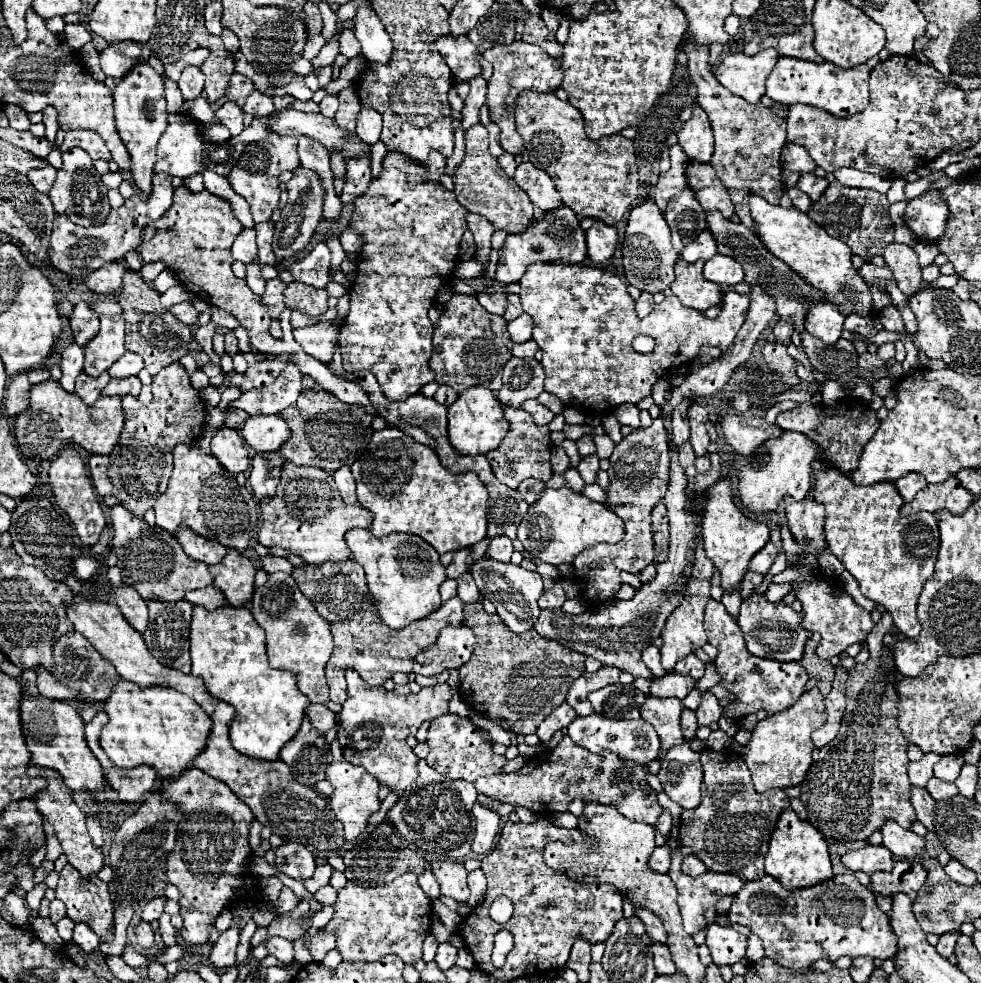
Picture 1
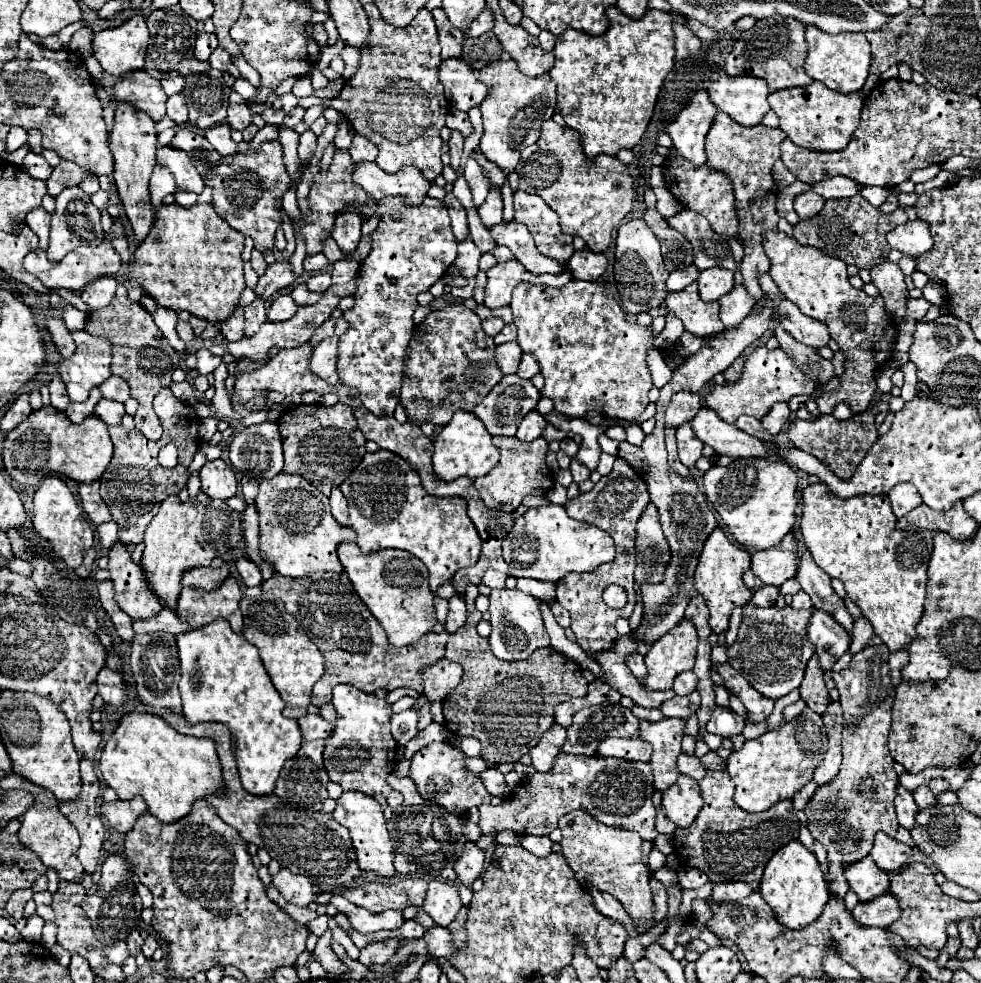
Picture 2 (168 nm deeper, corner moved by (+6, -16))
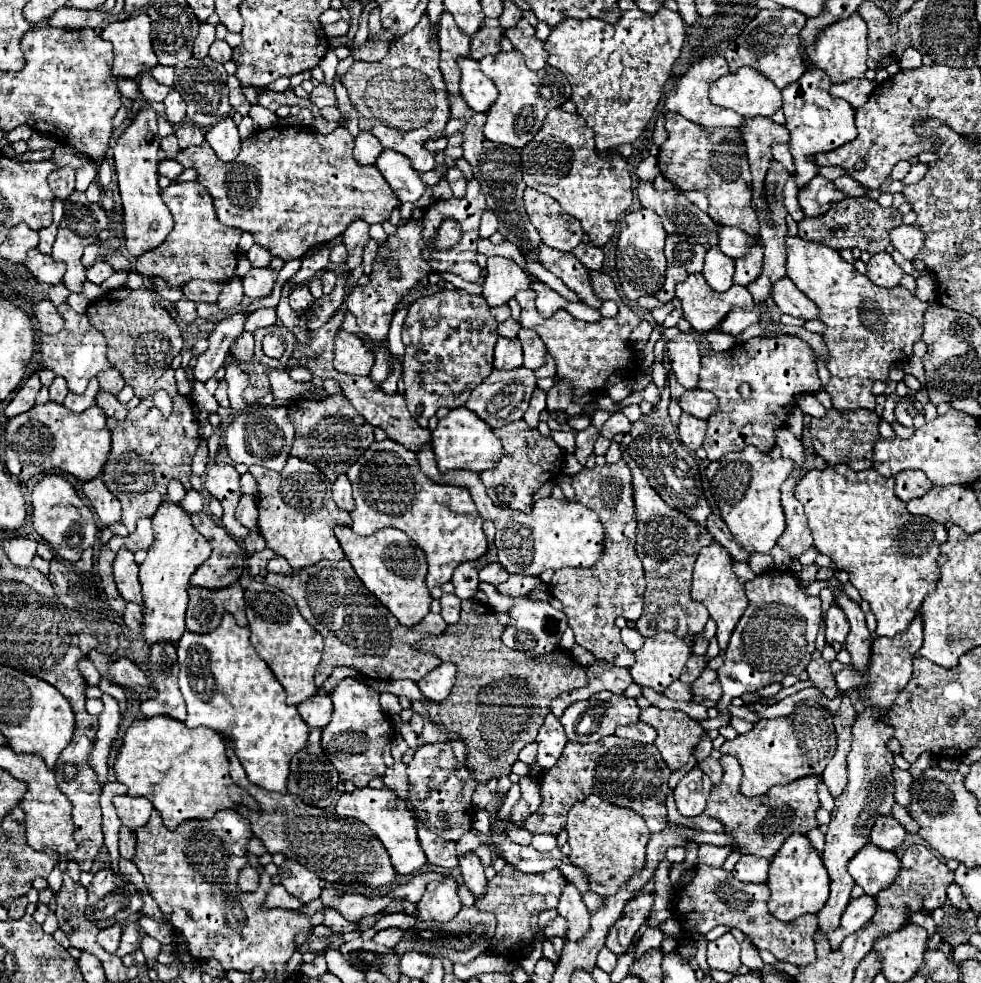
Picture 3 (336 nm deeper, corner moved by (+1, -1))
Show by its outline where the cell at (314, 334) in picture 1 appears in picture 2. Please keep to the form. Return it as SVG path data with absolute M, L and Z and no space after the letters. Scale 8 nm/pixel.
M330 336L314 348L310 358L310 370L328 384L340 384L336 362L338 362L338 336Z

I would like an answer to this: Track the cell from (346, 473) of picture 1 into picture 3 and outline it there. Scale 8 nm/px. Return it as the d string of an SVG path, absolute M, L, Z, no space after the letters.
M339 475L337 481L333 483L333 501L345 509L345 511L353 511L353 497L351 497L351 483L345 475Z

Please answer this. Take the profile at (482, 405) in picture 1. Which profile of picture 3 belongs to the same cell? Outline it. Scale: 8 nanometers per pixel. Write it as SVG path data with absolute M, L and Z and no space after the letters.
M457 407L457 409L449 411L447 417L439 419L439 423L433 431L431 449L435 453L439 471L469 469L475 473L483 473L487 469L493 469L503 455L503 445L493 435L493 429L483 419L475 417L475 413L471 413L471 409L467 409L467 407Z

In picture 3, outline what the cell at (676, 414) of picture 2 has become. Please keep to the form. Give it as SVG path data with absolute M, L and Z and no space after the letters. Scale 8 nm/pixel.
M681 333L677 339L667 343L667 353L671 361L671 369L675 371L675 379L687 389L695 391L699 385L699 347L691 335Z

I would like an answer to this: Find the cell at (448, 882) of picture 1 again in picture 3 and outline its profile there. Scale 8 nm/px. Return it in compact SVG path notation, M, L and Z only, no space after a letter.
M443 877L443 881L433 881L427 885L425 895L417 903L419 919L435 919L435 921L451 921L459 909L459 889L453 877Z

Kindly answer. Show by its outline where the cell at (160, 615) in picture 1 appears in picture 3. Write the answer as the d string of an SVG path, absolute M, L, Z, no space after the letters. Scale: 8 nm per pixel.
M151 645L149 647L149 663L147 677L153 681L157 695L141 703L143 715L169 715L173 719L185 721L185 701L179 693L177 677L177 647L175 645Z

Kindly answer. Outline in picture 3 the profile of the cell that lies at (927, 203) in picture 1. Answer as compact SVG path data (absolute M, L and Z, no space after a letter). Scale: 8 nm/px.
M899 225L891 231L891 243L893 247L905 257L905 259L915 259L917 251L921 249L925 241L925 233L919 229L919 225Z

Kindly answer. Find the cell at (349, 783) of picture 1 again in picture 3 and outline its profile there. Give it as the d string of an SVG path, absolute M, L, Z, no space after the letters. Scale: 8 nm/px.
M363 787L363 789L353 789L351 793L343 793L337 801L335 813L339 817L355 817L359 821L363 821L373 833L375 837L379 837L379 841L385 845L389 857L391 857L391 865L397 873L417 873L419 867L423 867L427 863L425 853L419 845L417 839L417 831L415 831L415 819L407 807L407 801L399 799L397 803L397 795L393 789L371 789L371 787Z

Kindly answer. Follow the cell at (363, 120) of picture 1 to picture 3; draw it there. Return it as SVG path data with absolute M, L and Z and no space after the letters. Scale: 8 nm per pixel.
M361 131L361 133L355 137L355 159L357 159L361 165L371 165L371 163L375 163L381 151L383 151L383 147L381 147L379 139L377 139L373 133Z

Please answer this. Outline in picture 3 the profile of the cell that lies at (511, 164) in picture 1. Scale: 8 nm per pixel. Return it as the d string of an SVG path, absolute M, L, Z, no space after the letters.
M485 209L483 217L481 217L481 231L479 231L479 235L481 237L491 237L495 231L497 231L497 217L495 217L495 213L491 213L491 209Z

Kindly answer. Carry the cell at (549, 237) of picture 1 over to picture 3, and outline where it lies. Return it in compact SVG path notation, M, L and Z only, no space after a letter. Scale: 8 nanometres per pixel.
M489 257L487 259L487 277L483 285L483 297L491 307L503 305L515 297L517 291L531 287L539 279L519 267L513 259L507 257Z

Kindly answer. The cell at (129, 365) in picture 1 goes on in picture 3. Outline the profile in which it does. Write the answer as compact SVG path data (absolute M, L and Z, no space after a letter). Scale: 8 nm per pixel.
M107 369L107 371L103 371L103 373L99 373L99 387L103 389L103 391L109 391L109 393L113 393L113 395L117 395L123 387L125 387L125 379L123 379L123 375L121 375L121 371L117 371L117 369Z

